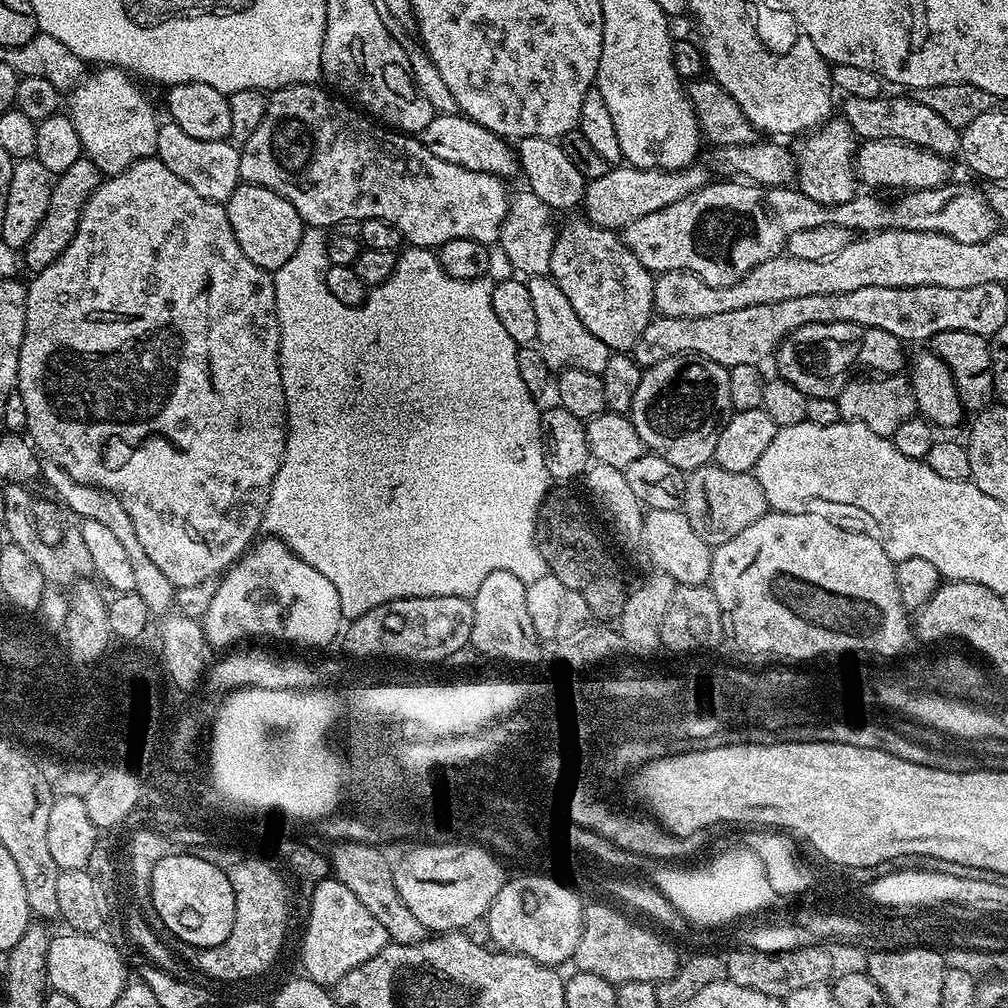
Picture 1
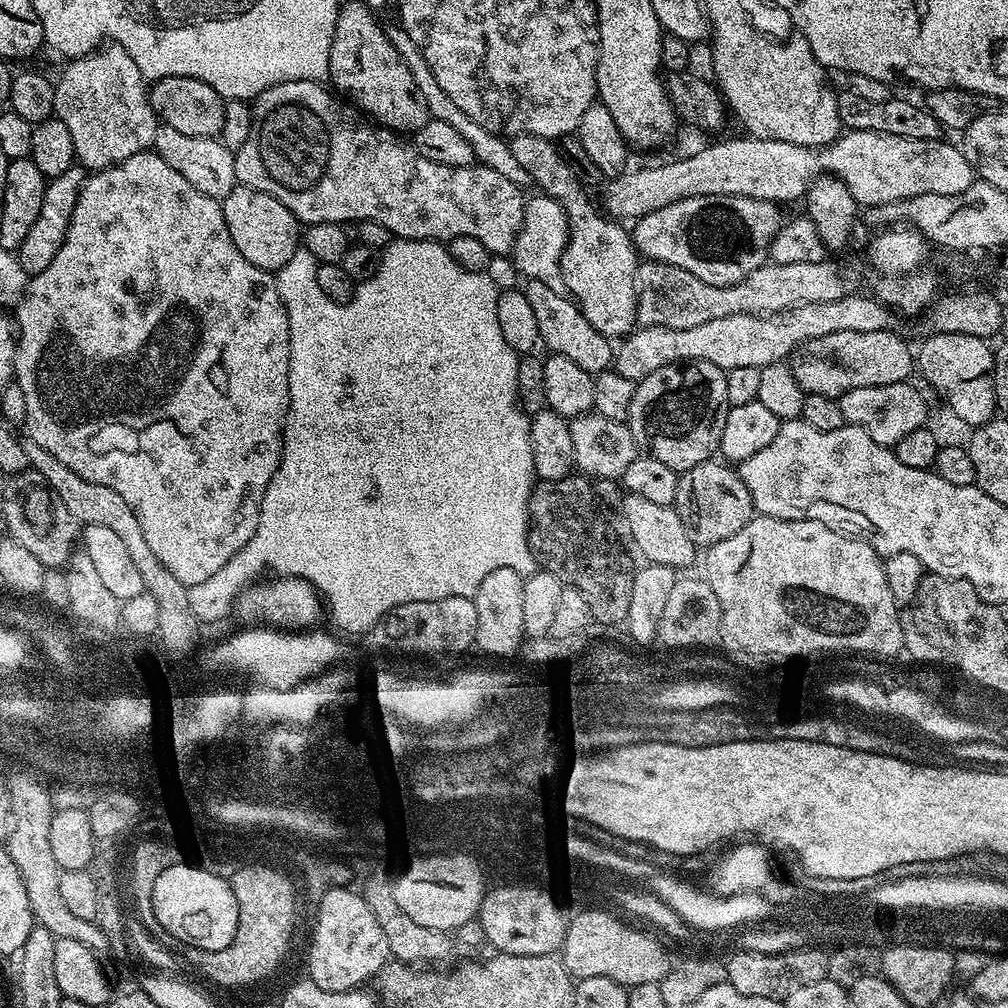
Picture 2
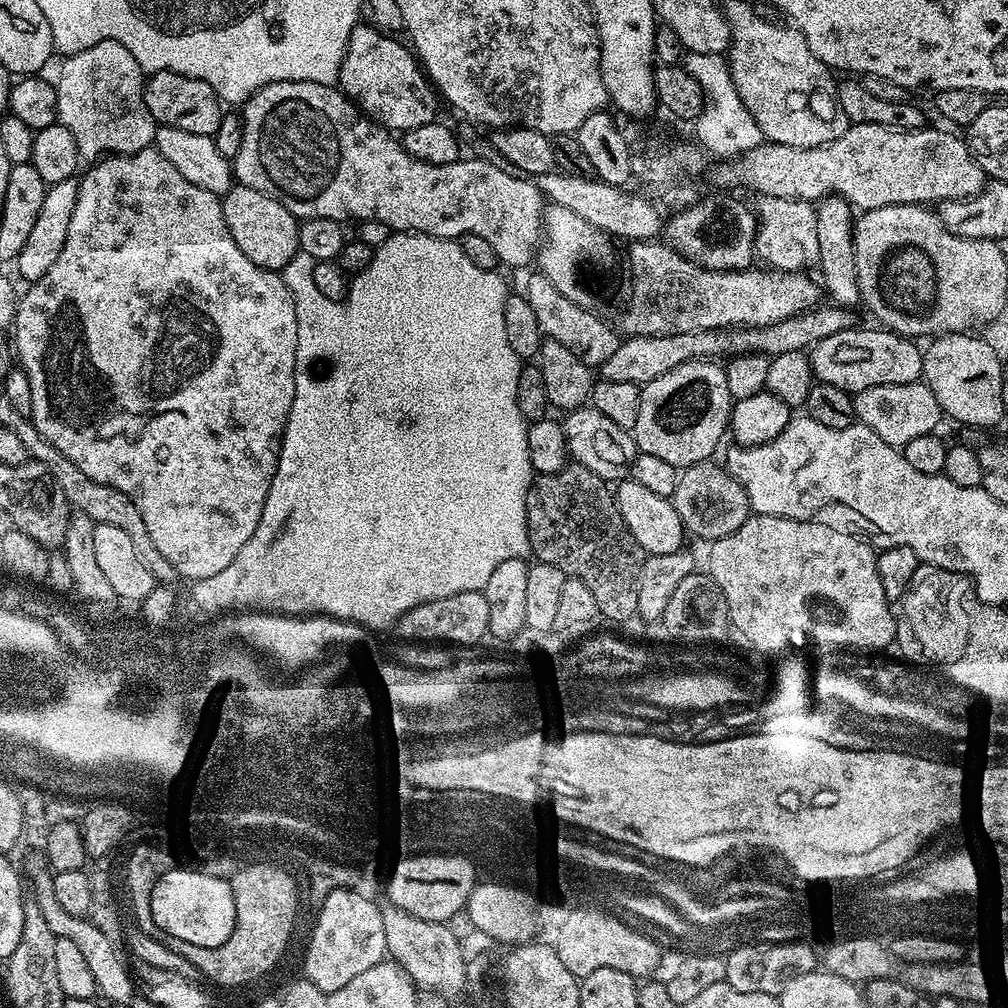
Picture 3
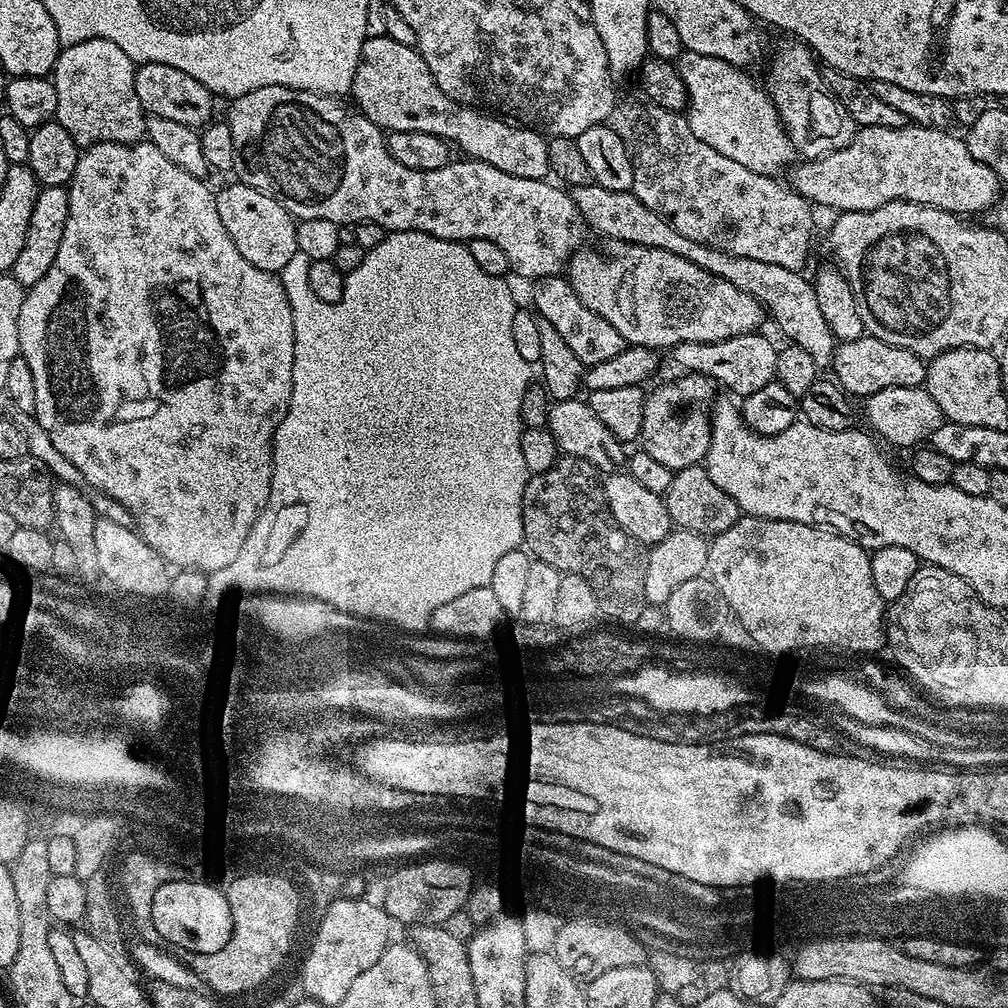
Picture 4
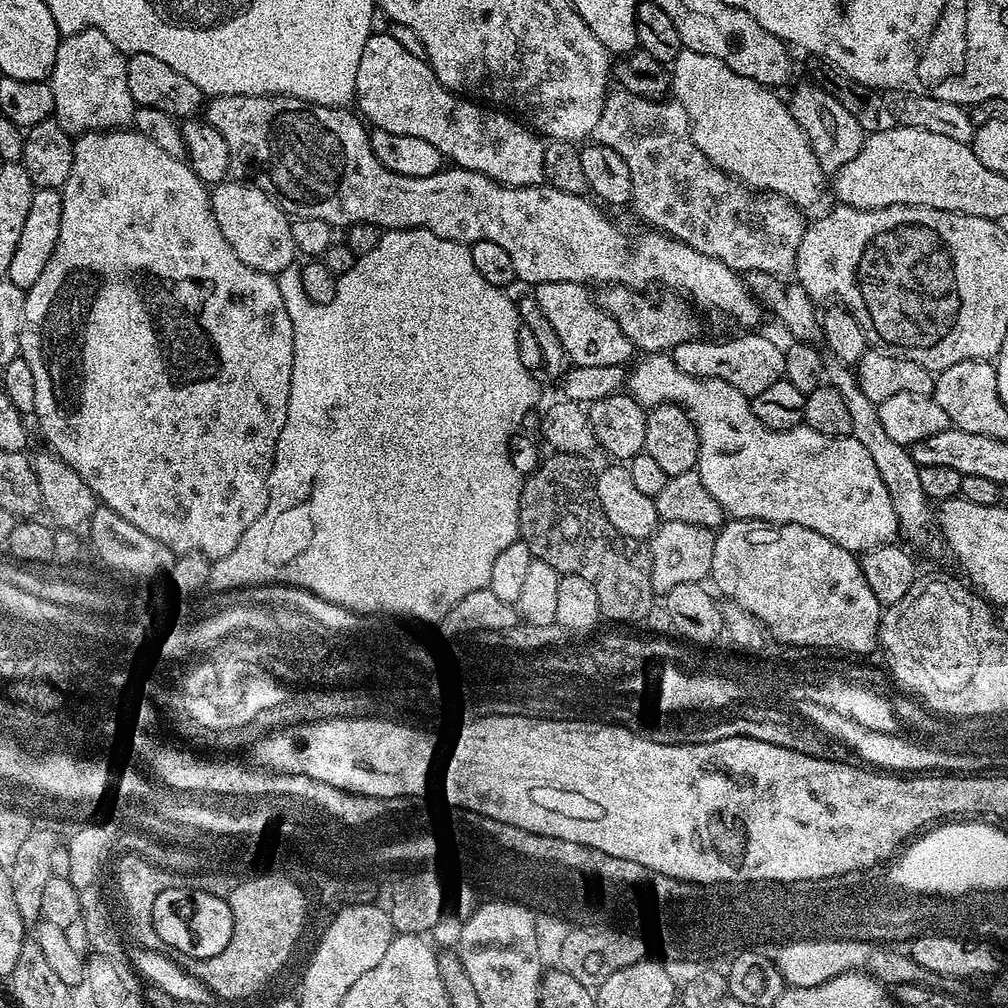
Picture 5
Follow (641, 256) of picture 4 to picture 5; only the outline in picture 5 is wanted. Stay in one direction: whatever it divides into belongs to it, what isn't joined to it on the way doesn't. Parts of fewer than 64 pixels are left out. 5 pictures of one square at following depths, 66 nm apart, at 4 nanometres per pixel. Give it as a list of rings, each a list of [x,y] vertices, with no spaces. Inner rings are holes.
[[[614,284],[603,289],[604,292],[598,296],[598,303],[605,312],[608,312],[618,326],[622,326],[622,334],[630,338],[633,349],[644,354],[664,354],[677,344],[697,339],[696,320],[684,308],[663,308],[655,304],[648,296],[643,296],[643,291],[632,286]]]

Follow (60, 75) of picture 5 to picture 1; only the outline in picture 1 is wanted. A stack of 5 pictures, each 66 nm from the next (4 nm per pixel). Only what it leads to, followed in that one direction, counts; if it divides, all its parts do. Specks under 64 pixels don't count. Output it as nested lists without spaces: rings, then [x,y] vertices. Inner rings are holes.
[[[100,66],[97,69],[97,72],[89,71],[71,89],[70,115],[84,147],[83,155],[92,160],[105,177],[117,176],[136,161],[156,156],[158,119],[139,86],[127,76],[123,67]]]

